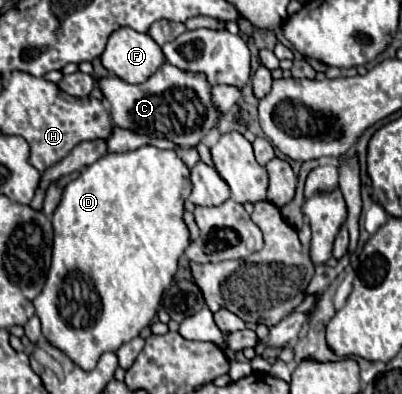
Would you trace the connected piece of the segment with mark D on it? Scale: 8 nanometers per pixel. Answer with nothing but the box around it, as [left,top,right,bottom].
[33,145,191,371]

